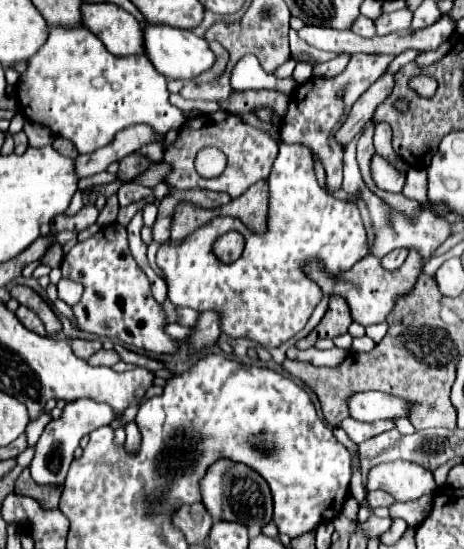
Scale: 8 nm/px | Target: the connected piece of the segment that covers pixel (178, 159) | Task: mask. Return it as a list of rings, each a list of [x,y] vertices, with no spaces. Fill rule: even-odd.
[[[219,109],[215,113],[199,113],[191,119],[187,119],[187,123],[181,127],[181,133],[177,135],[175,143],[171,143],[163,149],[163,159],[159,163],[167,163],[171,167],[171,173],[163,179],[163,183],[167,183],[169,187],[187,190],[201,187],[201,189],[229,193],[231,199],[237,199],[253,183],[269,177],[277,151],[279,151],[279,145],[267,131],[251,127],[249,123],[245,123],[241,119],[241,115],[233,115],[233,113]],[[203,147],[217,147],[227,155],[227,167],[215,179],[205,179],[195,171],[193,161],[195,161],[195,155]]]

